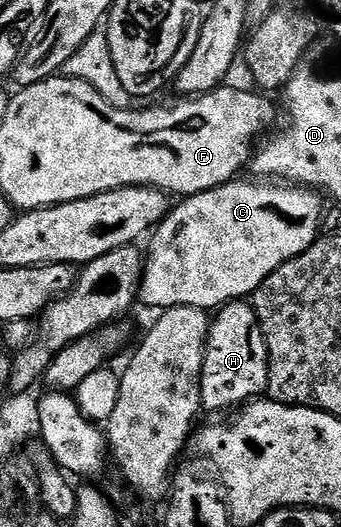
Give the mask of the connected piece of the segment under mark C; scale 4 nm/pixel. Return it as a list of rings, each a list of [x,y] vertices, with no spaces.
[[[231,181],[220,185],[211,191],[205,191],[199,195],[187,195],[181,200],[182,203],[173,208],[170,214],[154,228],[149,236],[150,248],[144,251],[144,266],[142,269],[142,281],[138,285],[138,299],[146,302],[150,307],[158,307],[157,309],[165,309],[168,307],[198,307],[207,313],[213,312],[215,309],[223,307],[225,303],[233,303],[235,301],[245,300],[247,297],[253,296],[258,290],[258,286],[268,278],[276,269],[280,269],[282,263],[292,261],[300,253],[304,253],[314,244],[314,240],[319,238],[320,224],[324,219],[323,200],[320,198],[319,192],[313,189],[307,189],[301,185],[271,185],[266,181],[250,181],[254,183],[242,183],[243,181]]]

